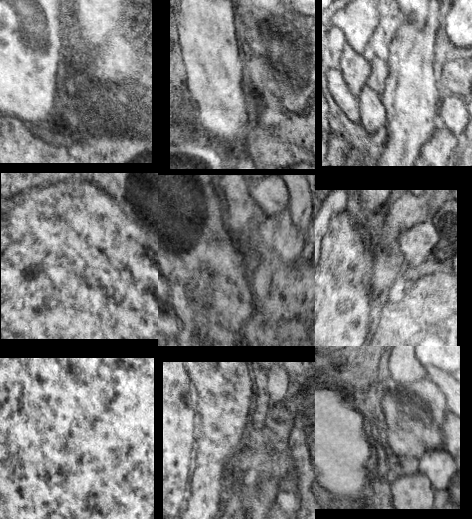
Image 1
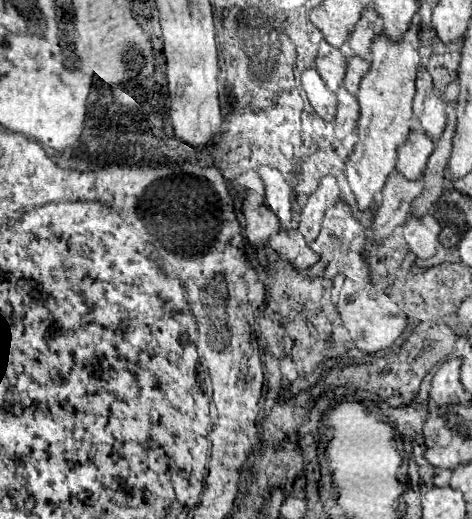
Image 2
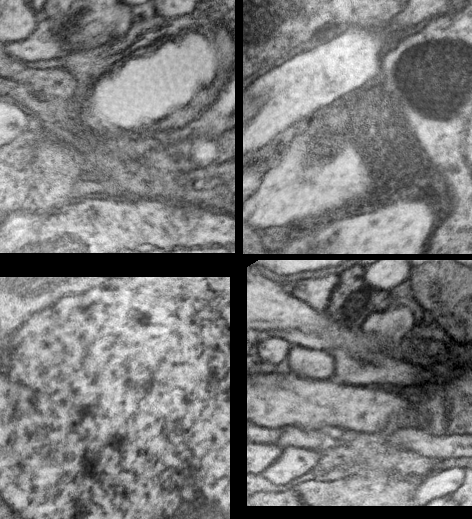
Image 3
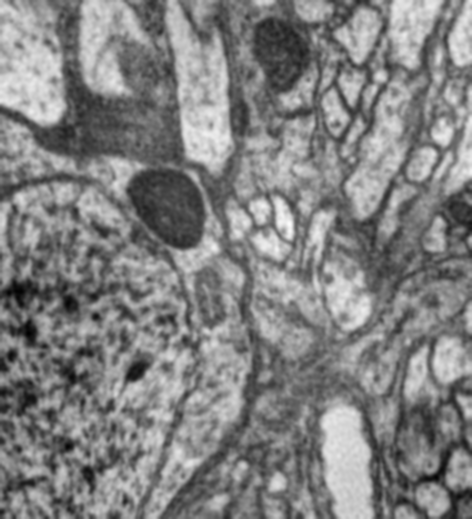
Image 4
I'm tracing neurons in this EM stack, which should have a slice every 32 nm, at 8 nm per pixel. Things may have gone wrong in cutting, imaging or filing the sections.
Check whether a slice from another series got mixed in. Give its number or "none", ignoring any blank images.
none

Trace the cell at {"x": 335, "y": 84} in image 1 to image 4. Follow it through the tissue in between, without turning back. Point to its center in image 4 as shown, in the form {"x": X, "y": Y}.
{"x": 338, "y": 117}

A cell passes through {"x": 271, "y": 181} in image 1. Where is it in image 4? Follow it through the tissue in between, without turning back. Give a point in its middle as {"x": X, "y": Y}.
{"x": 261, "y": 209}

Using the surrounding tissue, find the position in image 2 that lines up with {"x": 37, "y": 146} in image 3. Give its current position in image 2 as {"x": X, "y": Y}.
{"x": 327, "y": 350}

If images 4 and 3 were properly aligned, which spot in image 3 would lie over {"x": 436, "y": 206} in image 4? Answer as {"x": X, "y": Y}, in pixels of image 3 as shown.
{"x": 353, "y": 332}

